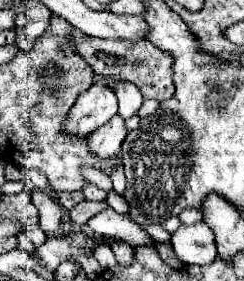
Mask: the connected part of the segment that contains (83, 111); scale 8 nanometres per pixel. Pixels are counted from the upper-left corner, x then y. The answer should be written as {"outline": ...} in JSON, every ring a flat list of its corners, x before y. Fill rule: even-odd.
{"outline":[[96,79,96,83,78,95,74,109,68,113,62,129,70,137,86,137,94,129,106,125,118,111,118,101,110,89,112,81]]}

